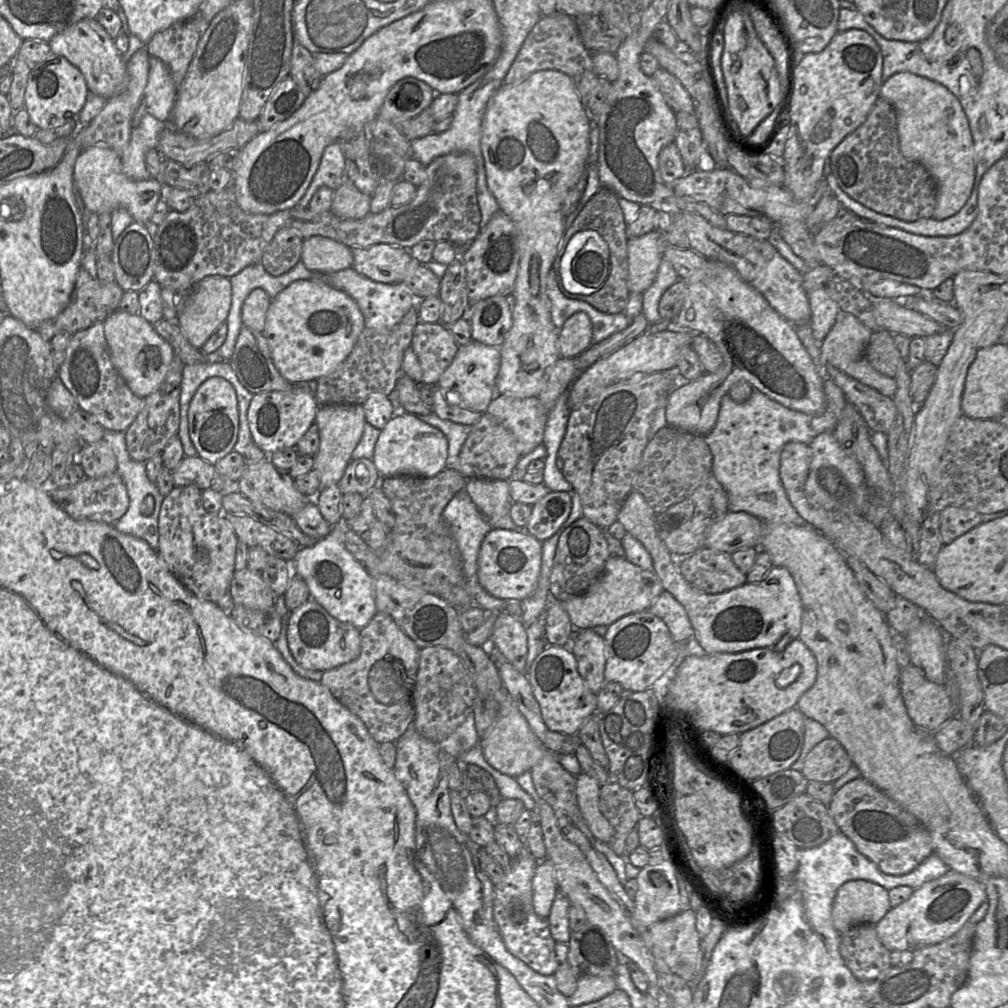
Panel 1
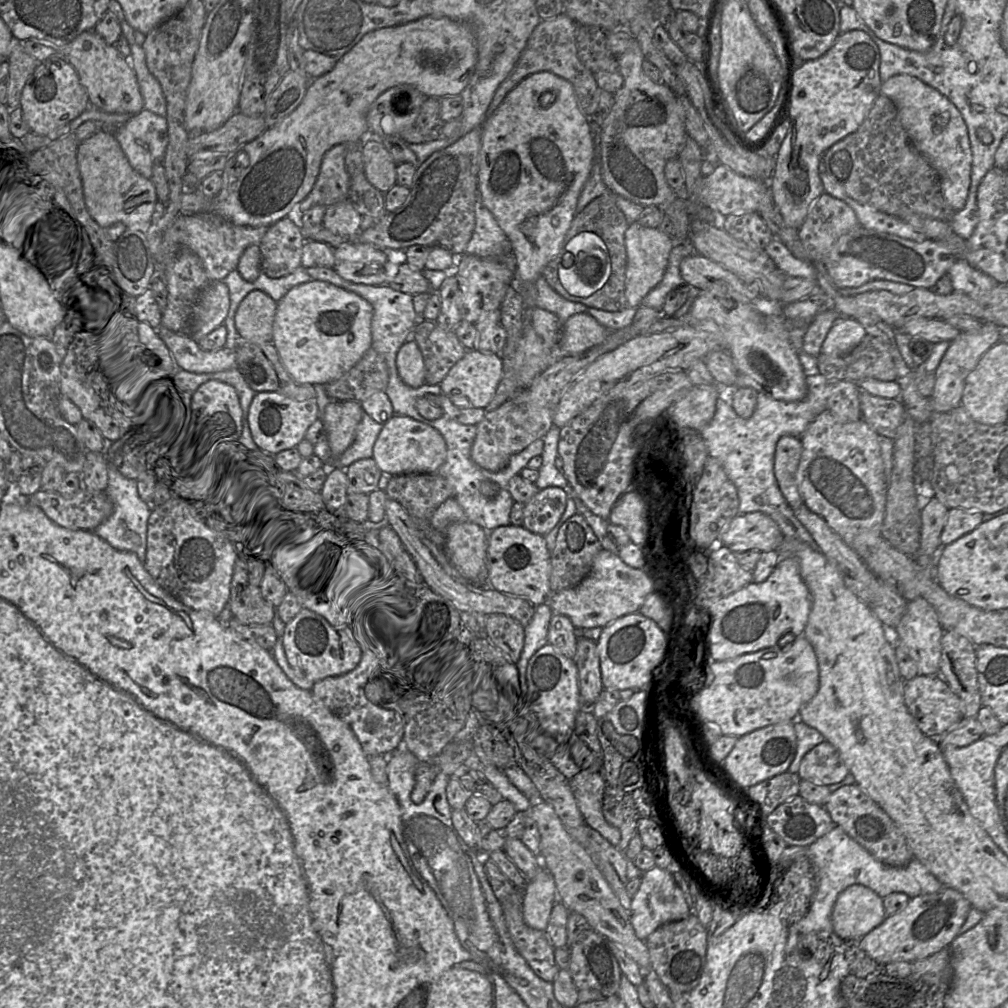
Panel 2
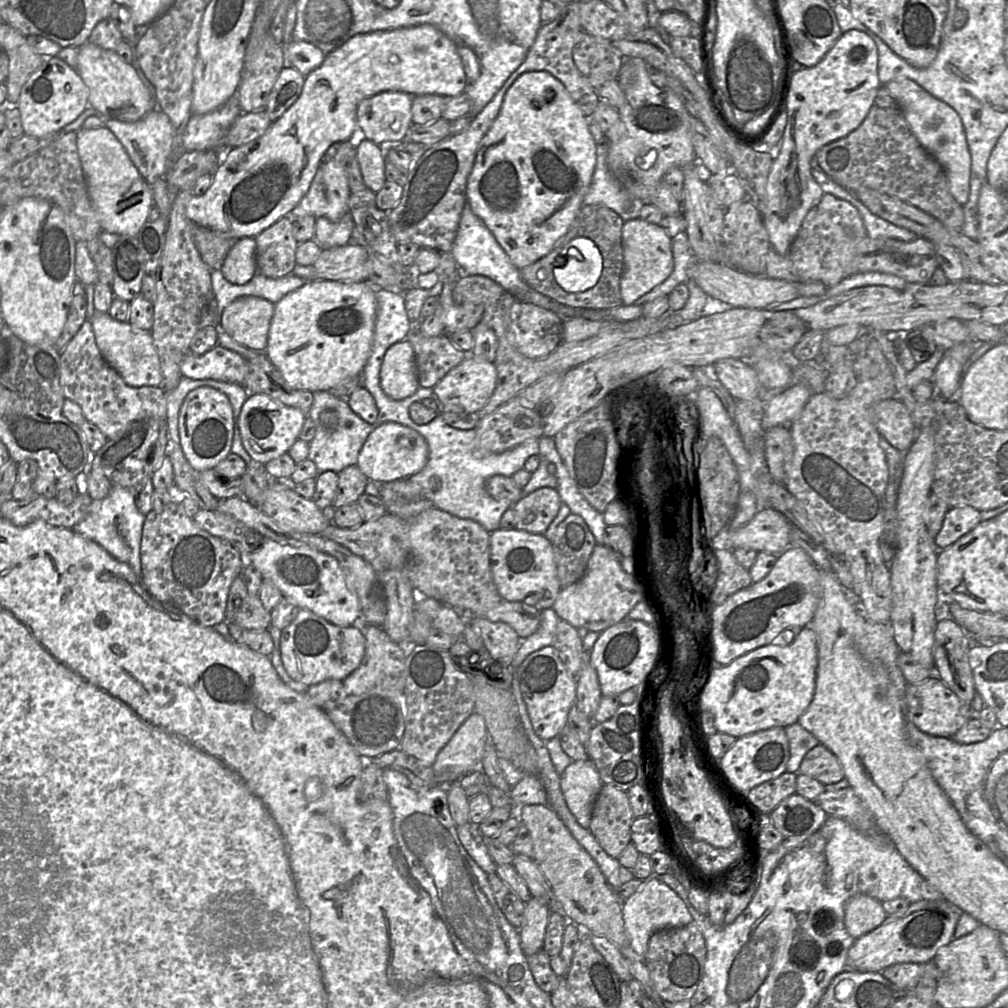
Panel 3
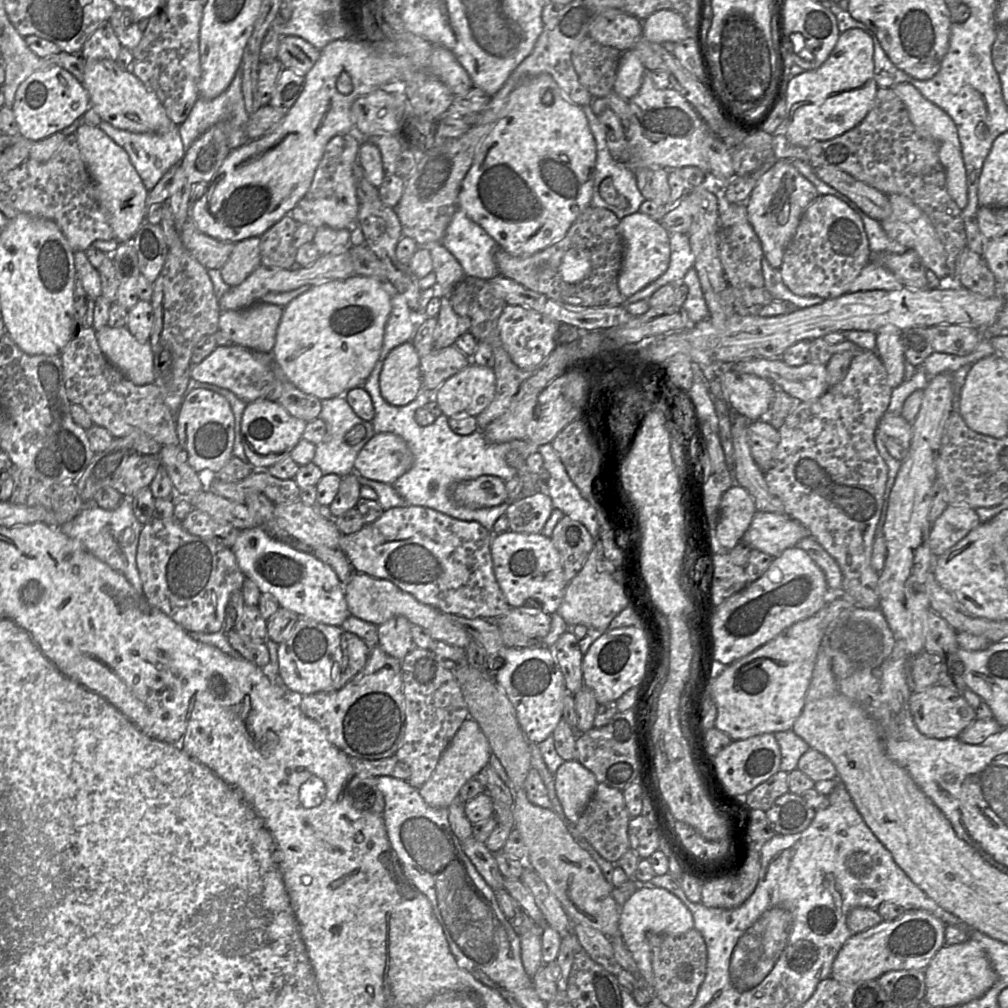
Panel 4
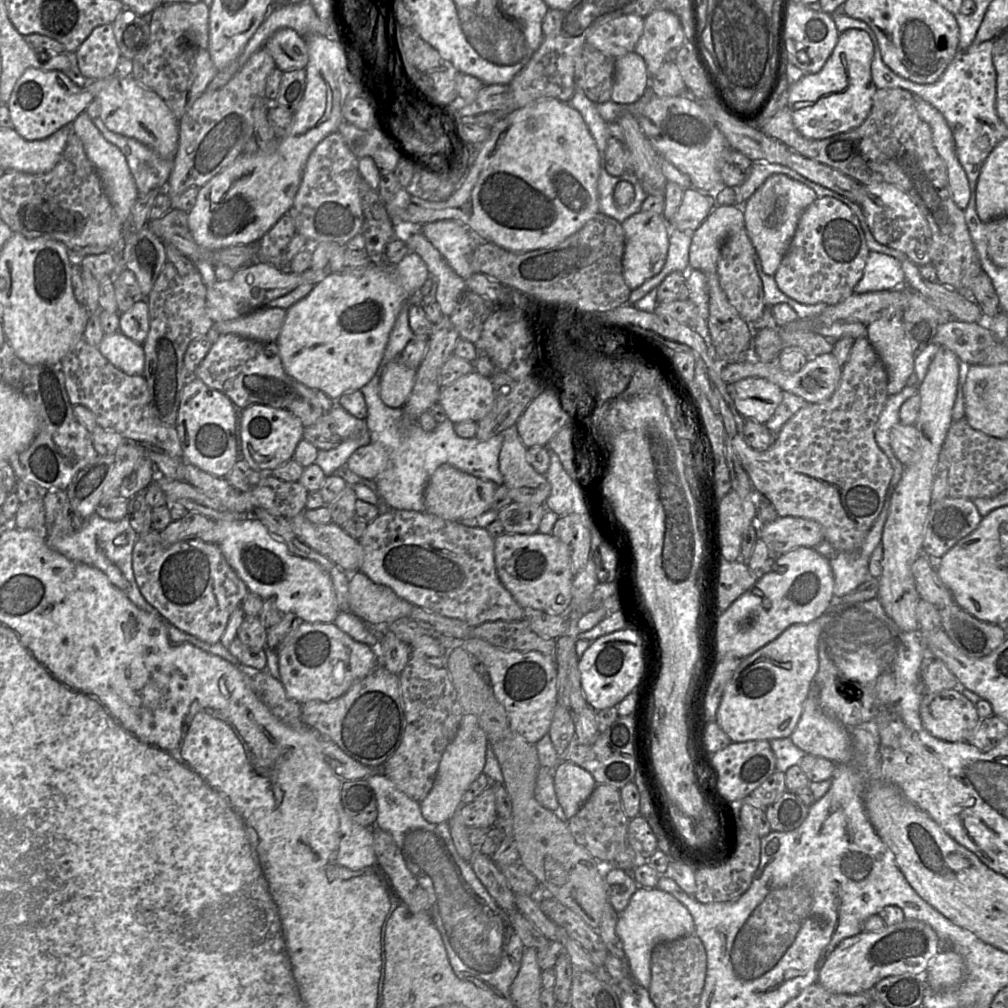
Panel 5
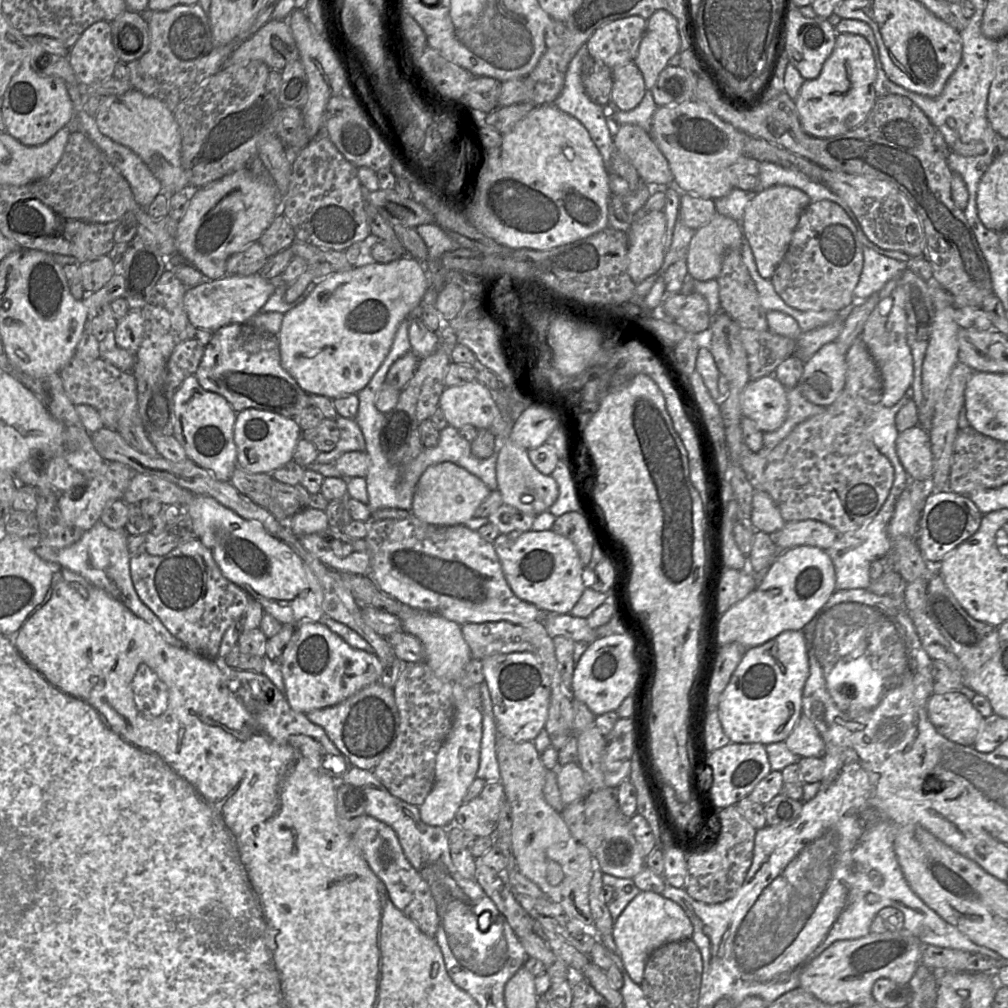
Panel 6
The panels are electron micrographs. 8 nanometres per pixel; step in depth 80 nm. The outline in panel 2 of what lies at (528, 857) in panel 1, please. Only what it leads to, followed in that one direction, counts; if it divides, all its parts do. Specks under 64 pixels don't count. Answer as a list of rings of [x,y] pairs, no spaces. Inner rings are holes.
[[[514,887],[514,891],[500,903],[508,933],[516,950],[526,960],[533,972],[542,980],[553,983],[559,971],[554,959],[555,948],[545,930],[533,929],[524,922],[523,897],[523,890]]]

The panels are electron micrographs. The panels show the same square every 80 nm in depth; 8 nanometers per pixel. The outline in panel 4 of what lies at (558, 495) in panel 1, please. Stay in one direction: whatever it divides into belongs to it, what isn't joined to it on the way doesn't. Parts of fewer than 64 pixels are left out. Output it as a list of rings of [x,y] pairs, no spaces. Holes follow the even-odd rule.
[[[546,491],[517,499],[505,512],[509,530],[525,534],[541,533],[553,509],[551,498]]]

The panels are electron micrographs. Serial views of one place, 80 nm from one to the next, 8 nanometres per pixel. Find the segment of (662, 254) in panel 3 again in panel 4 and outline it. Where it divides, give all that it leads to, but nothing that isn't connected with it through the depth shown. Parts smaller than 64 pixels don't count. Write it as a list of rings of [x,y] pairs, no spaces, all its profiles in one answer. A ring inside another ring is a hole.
[[[637,212],[621,221],[624,257],[618,277],[618,288],[625,299],[645,288],[666,272],[670,264],[670,233],[661,222]]]

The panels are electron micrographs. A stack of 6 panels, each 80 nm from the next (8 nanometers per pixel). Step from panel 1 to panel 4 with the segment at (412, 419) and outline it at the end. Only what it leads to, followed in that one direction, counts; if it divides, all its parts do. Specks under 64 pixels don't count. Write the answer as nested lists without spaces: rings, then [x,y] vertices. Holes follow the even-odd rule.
[[[392,432],[375,433],[359,451],[354,472],[367,479],[393,484],[413,465],[406,441]]]

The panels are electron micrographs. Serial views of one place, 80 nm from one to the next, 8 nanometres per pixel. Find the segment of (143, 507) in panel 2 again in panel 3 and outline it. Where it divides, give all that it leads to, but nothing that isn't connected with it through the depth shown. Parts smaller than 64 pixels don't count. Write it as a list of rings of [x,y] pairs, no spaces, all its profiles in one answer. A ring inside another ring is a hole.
[[[114,485],[106,498],[93,500],[87,516],[71,530],[95,542],[119,562],[127,564],[140,578],[140,548],[145,518],[136,506],[133,489]]]

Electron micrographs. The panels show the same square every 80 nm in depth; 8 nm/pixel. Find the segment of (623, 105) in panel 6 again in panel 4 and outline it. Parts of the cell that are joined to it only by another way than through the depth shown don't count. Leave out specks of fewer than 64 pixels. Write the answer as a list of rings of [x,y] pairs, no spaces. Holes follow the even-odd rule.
[[[633,50],[622,53],[613,91],[625,100],[634,97],[643,81],[646,69]]]

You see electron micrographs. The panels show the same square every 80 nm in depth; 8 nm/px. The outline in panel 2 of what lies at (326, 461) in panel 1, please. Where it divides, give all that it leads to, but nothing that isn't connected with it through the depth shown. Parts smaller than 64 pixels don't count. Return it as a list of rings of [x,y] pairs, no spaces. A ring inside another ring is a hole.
[[[331,401],[322,412],[331,459],[337,459],[354,442],[363,410],[357,401]]]

